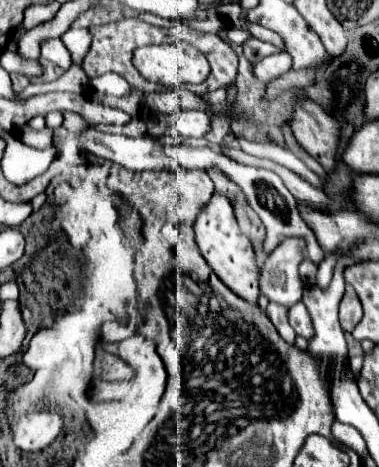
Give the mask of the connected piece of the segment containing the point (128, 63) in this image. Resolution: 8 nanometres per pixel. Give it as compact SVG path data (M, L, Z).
M124 18L124 20L118 20L118 22L104 24L104 26L92 26L90 34L92 34L92 46L90 46L90 50L88 50L88 54L84 56L84 62L82 62L82 70L86 72L86 76L102 76L106 72L116 72L122 78L126 78L138 92L142 92L138 88L138 84L142 84L144 78L140 76L140 72L132 64L132 52L138 46L162 44L162 42L168 40L168 28L150 26L150 24L144 24L136 18Z

